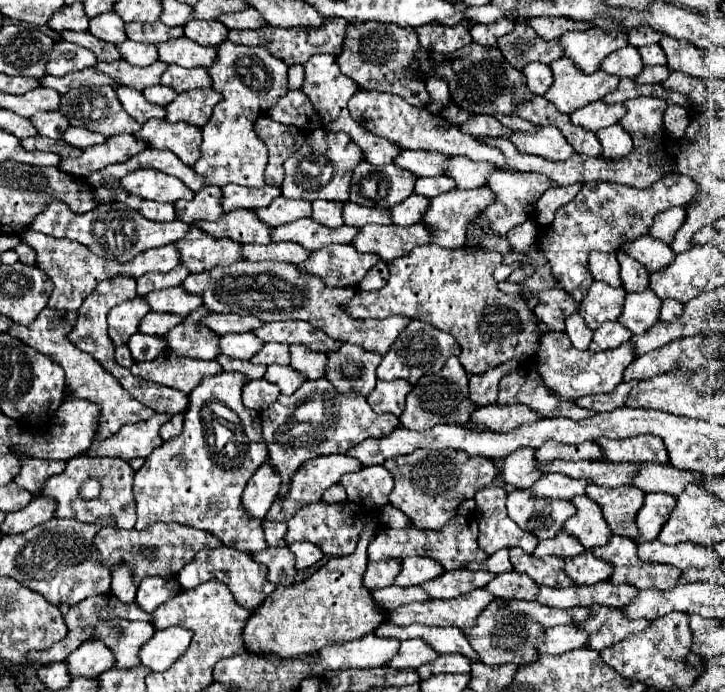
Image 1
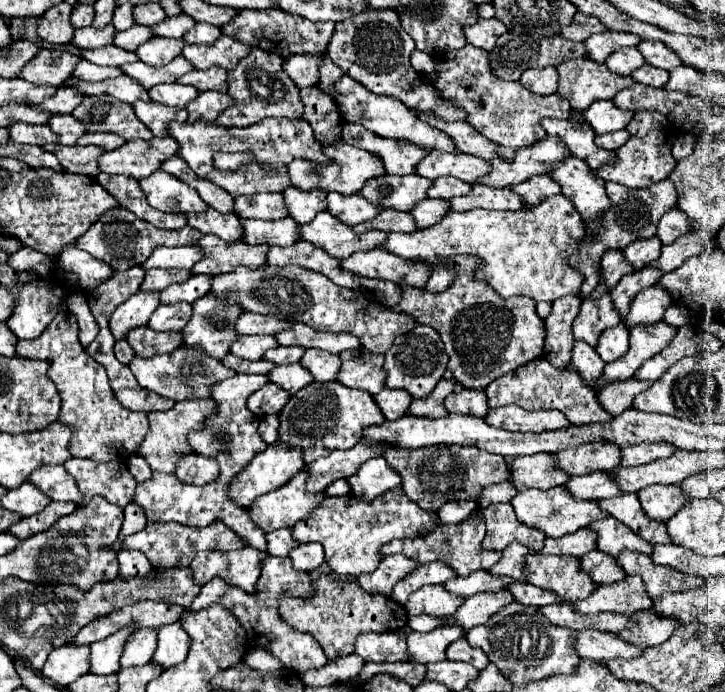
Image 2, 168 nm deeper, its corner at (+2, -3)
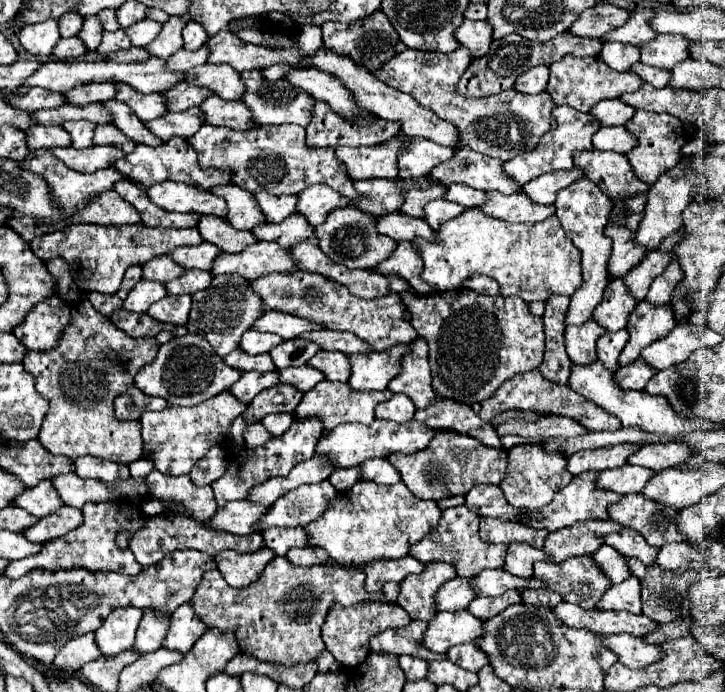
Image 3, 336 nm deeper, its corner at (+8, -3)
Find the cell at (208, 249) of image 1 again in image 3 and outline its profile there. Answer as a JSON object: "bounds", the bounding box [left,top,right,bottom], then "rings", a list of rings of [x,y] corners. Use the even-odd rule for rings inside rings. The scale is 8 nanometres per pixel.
{"bounds":[211,242,299,280],"rings":[[[257,242],[241,254],[223,252],[217,256],[211,274],[239,274],[247,280],[255,280],[273,272],[295,272],[299,270],[295,260],[291,258],[291,250],[281,248],[275,242]]]}

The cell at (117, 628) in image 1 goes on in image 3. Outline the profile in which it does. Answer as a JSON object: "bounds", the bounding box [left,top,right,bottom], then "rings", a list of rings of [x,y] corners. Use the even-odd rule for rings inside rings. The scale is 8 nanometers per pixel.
{"bounds":[135,612,169,652],"rings":[[[145,612],[141,624],[137,628],[135,650],[139,652],[155,652],[163,646],[163,636],[169,628],[169,612]]]}

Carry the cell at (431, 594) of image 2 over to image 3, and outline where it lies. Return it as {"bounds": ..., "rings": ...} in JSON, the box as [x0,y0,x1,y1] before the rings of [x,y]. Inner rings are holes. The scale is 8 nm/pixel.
{"bounds":[437,578,477,610],"rings":[[[453,578],[447,584],[443,584],[437,592],[437,610],[465,610],[473,598],[477,598],[475,592],[475,578]]]}

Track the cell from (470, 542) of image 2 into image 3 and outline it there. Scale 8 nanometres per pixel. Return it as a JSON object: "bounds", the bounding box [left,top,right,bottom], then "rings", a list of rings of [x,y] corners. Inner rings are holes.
{"bounds":[409,506,507,578],"rings":[[[467,506],[447,508],[439,520],[439,524],[409,552],[419,562],[447,562],[457,568],[461,578],[471,578],[487,568],[503,568],[507,546],[505,544],[487,544],[479,538],[479,514],[471,512]]]}

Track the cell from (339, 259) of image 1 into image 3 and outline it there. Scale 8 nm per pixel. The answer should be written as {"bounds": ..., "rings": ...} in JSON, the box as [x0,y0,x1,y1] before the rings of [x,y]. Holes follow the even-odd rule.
{"bounds":[375,242,433,296],"rings":[[[401,242],[393,252],[393,256],[389,260],[383,260],[375,270],[381,274],[399,274],[421,296],[427,296],[433,292],[433,288],[421,280],[423,260],[419,256],[419,250],[411,242]]]}

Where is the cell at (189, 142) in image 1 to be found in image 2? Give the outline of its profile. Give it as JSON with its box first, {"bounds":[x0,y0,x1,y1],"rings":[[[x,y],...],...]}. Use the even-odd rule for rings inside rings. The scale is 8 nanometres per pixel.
{"bounds":[167,118,327,196],"rings":[[[265,118],[253,126],[231,128],[231,130],[225,130],[225,128],[217,126],[215,122],[211,122],[211,124],[173,122],[173,124],[169,124],[167,134],[179,144],[177,156],[183,158],[197,176],[213,180],[217,186],[225,188],[231,196],[257,194],[257,192],[283,192],[285,188],[291,186],[289,176],[287,176],[287,164],[293,162],[295,158],[327,162],[327,158],[321,152],[319,140],[313,136],[313,130],[309,128],[309,124],[301,118],[297,118],[297,120]],[[217,150],[221,150],[221,152],[249,150],[255,154],[255,162],[243,170],[237,170],[237,172],[217,172],[213,168],[213,154]]]}

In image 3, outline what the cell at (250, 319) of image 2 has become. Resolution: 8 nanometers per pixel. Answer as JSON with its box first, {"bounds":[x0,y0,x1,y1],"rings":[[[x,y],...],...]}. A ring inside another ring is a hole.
{"bounds":[253,310,323,340],"rings":[[[269,310],[255,322],[253,328],[279,334],[283,340],[287,340],[287,338],[297,338],[303,332],[321,330],[323,326],[319,326],[317,322],[311,322],[311,320],[305,320],[305,318],[283,314],[283,312],[277,312],[277,310]]]}

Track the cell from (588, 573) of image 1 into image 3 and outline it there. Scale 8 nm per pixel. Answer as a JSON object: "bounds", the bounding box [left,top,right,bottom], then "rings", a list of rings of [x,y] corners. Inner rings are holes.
{"bounds":[593,544,631,584],"rings":[[[603,544],[595,554],[593,554],[593,560],[603,568],[603,572],[611,578],[613,584],[619,584],[623,582],[625,578],[631,576],[629,572],[629,566],[627,566],[627,558],[621,556],[615,548]]]}

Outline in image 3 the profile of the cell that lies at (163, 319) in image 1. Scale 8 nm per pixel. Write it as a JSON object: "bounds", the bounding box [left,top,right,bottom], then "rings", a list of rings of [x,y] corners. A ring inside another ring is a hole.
{"bounds":[147,294,191,324],"rings":[[[181,294],[181,296],[165,296],[151,304],[147,314],[159,322],[169,322],[169,324],[187,324],[191,310],[191,296]]]}

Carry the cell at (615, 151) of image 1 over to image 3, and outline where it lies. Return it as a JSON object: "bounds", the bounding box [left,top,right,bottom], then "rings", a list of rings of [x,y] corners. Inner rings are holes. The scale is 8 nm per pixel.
{"bounds":[593,126,637,154],"rings":[[[603,126],[593,136],[595,150],[615,150],[627,154],[637,146],[637,138],[625,126]]]}

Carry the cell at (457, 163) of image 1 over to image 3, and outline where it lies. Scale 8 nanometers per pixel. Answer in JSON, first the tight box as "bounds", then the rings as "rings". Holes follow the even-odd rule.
{"bounds":[505,106,601,184],"rings":[[[557,106],[553,110],[553,118],[557,118],[557,124],[561,124],[563,128],[555,128],[555,130],[549,130],[539,146],[531,152],[525,152],[525,154],[519,154],[515,156],[513,160],[505,162],[505,172],[519,184],[527,184],[531,180],[535,180],[537,176],[545,174],[545,172],[555,172],[555,170],[571,170],[575,164],[573,164],[573,158],[577,152],[583,152],[583,150],[593,150],[593,144],[591,144],[591,136],[601,128],[601,122],[593,116],[593,114],[583,114],[583,112],[577,112],[573,108],[567,108],[567,106]]]}

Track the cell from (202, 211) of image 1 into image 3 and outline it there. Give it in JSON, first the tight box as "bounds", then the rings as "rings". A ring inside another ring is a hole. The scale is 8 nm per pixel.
{"bounds":[199,216,255,252],"rings":[[[201,216],[199,232],[203,240],[219,246],[225,252],[243,252],[247,246],[255,244],[255,236],[251,232],[241,232],[233,228],[227,220],[219,220],[217,216]]]}

